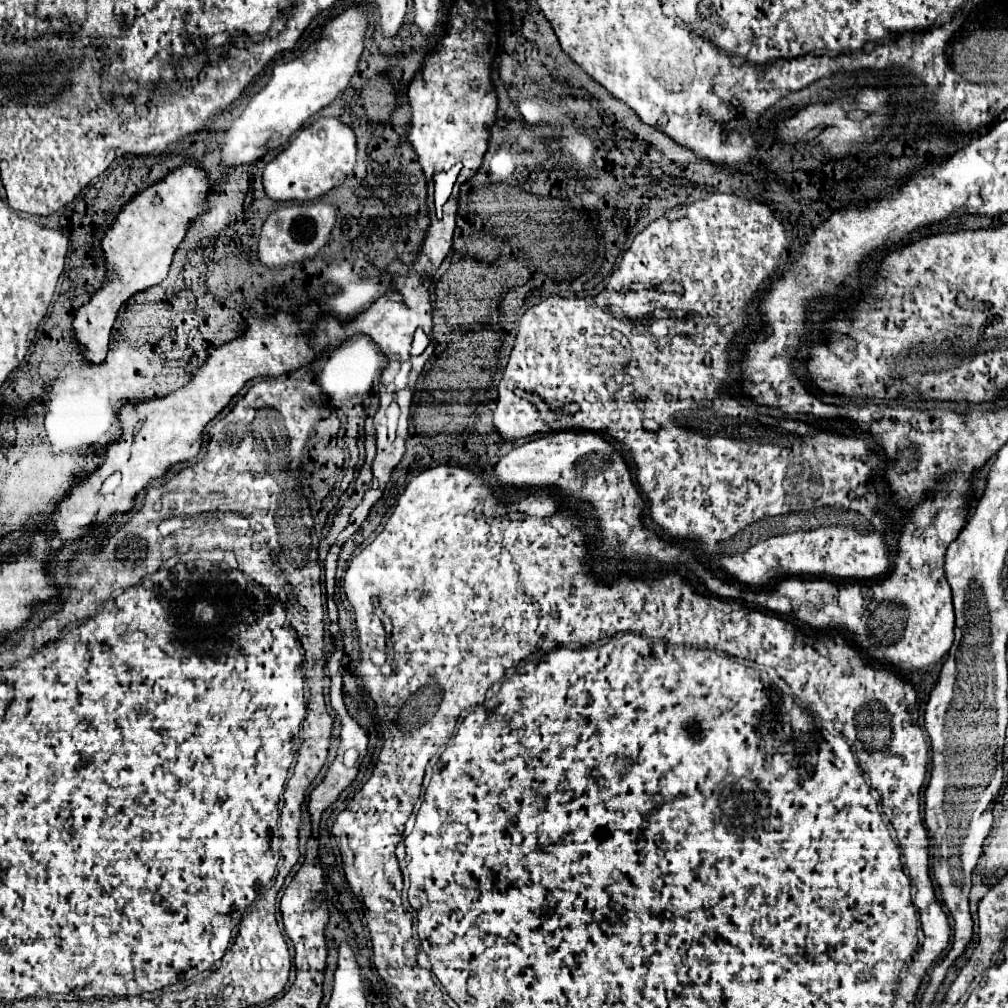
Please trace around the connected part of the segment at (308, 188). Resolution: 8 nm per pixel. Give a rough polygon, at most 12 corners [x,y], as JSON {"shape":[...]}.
{"shape":[[318,117],[264,167],[274,201],[308,201],[356,165],[356,135]]}

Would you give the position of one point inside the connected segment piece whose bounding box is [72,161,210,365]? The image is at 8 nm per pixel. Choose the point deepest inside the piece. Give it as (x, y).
(138, 247)

